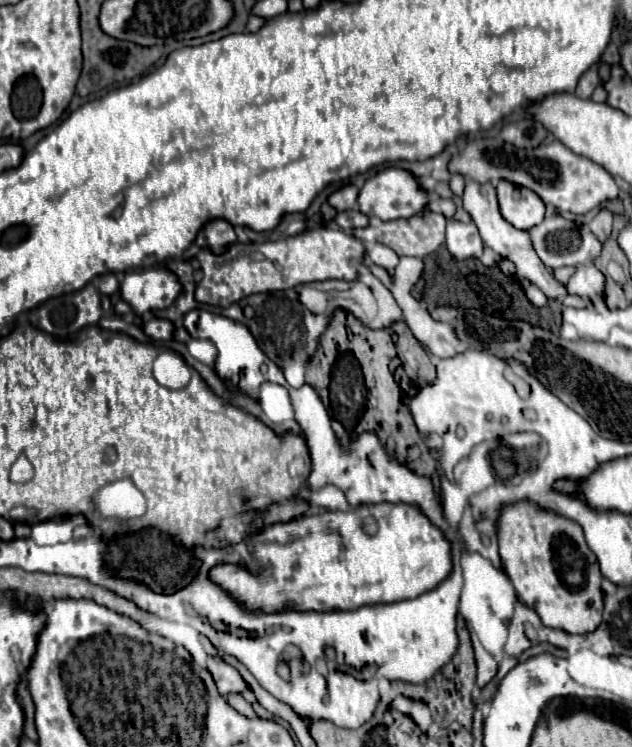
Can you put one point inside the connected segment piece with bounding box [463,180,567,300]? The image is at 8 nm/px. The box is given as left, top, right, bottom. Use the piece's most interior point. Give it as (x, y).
(479, 200)

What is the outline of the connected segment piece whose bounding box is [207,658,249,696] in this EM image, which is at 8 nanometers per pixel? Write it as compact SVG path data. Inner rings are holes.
M211 658L211 662L207 662L207 668L213 674L213 680L215 680L221 696L227 696L231 692L245 692L249 688L247 682L243 680L243 676L223 660Z

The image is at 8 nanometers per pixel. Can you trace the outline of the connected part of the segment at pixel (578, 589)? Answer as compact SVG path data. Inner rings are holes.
M529 502L511 504L501 510L499 518L499 554L503 570L507 572L511 584L515 586L519 598L525 606L533 608L541 622L549 628L559 628L567 634L595 632L603 620L603 590L601 590L601 572L595 554L587 548L583 530L577 522L557 516L555 512L541 510Z

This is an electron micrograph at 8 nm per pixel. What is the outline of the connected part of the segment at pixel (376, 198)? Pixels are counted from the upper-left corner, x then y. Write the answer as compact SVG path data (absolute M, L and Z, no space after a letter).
M385 168L365 182L359 194L359 210L367 216L377 216L381 220L397 220L427 214L431 194L417 182L417 178L403 168Z

